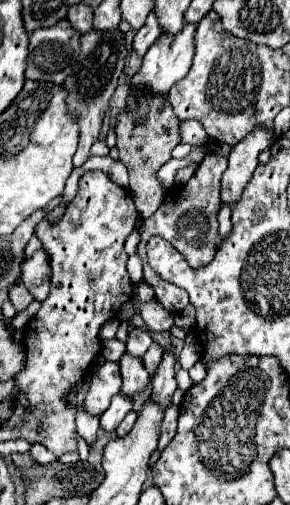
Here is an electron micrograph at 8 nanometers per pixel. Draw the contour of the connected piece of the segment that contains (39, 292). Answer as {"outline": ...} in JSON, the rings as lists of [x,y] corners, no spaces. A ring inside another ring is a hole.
{"outline":[[[42,248],[36,250],[22,264],[22,284],[34,294],[36,300],[44,300],[50,288],[50,258]]]}

